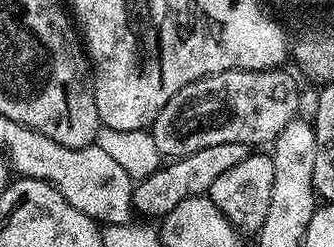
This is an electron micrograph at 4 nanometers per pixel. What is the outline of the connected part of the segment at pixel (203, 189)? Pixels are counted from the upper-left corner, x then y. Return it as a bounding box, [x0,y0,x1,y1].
[131,143,249,219]

